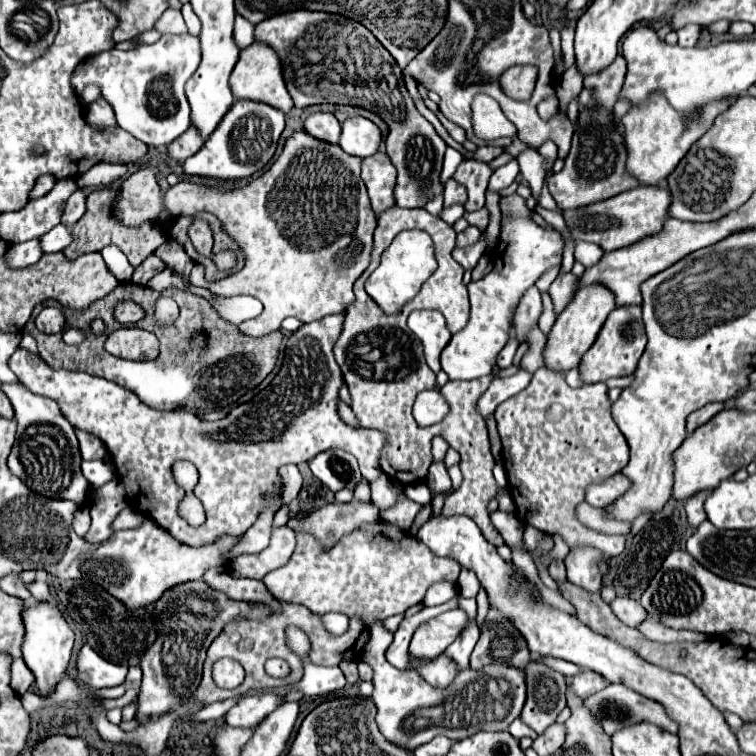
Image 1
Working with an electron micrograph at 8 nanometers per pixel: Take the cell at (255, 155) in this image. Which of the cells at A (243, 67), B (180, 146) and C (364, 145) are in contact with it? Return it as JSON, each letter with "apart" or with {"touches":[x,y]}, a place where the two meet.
{"A":{"touches":[263,102]},"B":{"touches":[194,153]},"C":"apart"}

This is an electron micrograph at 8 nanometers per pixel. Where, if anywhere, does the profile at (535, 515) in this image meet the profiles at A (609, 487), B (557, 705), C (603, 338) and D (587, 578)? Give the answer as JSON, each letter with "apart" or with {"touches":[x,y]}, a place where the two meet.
{"A":{"touches":[599,482]},"B":"apart","C":{"touches":[593,383]},"D":{"touches":[592,547]}}

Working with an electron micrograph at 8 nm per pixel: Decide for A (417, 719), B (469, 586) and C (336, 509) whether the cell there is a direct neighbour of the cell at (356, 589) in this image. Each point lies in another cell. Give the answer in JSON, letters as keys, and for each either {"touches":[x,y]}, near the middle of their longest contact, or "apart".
{"A":{"touches":[376,620]},"B":{"touches":[458,576]},"C":{"touches":[339,539]}}

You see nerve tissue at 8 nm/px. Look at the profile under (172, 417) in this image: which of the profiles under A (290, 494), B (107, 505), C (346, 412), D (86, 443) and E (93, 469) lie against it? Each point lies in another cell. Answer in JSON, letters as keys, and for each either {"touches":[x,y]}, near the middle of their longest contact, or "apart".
{"A":{"touches":[281,476]},"B":{"touches":[124,490]},"C":{"touches":[342,419]},"D":{"touches":[96,437]},"E":{"touches":[113,466]}}

